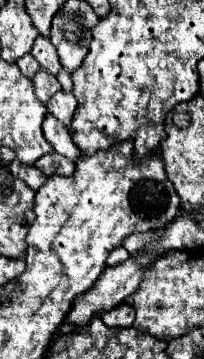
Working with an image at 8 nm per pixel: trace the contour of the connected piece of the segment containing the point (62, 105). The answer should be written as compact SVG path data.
M58 91L56 95L52 95L52 99L48 101L48 111L60 119L66 127L70 127L70 121L72 121L72 115L76 111L76 97L72 93L66 93L66 91Z

